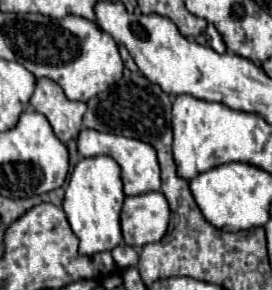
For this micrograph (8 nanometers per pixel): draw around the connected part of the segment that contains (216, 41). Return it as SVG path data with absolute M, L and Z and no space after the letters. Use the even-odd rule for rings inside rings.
M208 25L204 35L206 35L208 45L210 45L216 53L226 53L226 45L224 45L224 41L222 41L222 37L220 37L220 33L216 31L216 27L214 27L214 25Z

